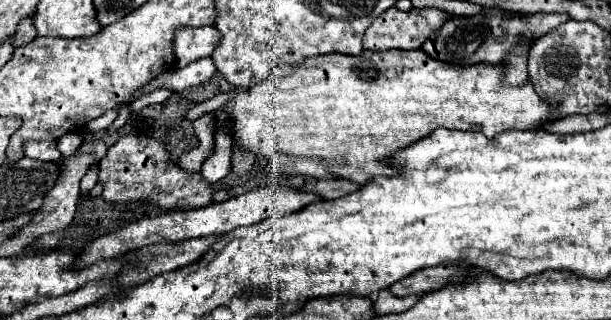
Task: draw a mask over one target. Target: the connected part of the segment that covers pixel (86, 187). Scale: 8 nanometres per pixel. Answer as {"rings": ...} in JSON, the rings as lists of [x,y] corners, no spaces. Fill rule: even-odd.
{"rings":[[[99,164],[93,165],[91,169],[85,174],[80,183],[80,192],[88,193],[97,184],[97,175],[99,172]]]}

